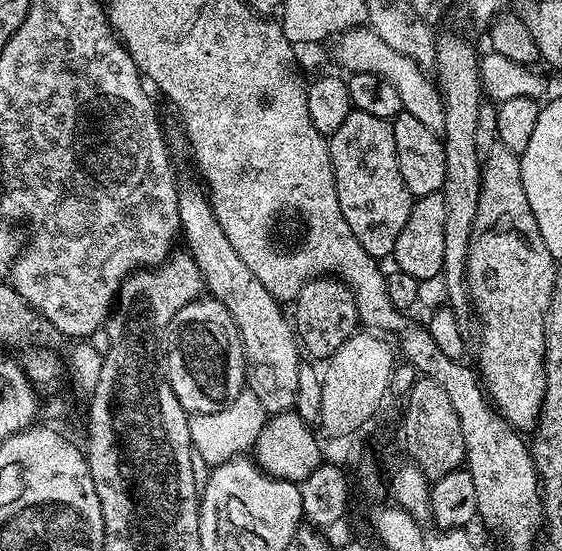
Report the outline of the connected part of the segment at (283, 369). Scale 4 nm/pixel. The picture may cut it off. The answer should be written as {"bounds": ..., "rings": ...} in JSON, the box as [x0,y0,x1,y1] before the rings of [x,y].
{"bounds":[179,184,302,414],"rings":[[[201,184],[184,186],[179,192],[179,220],[181,235],[185,239],[187,251],[195,260],[199,272],[204,279],[205,287],[216,299],[230,310],[231,317],[234,318],[235,325],[238,326],[240,341],[243,346],[245,383],[247,389],[257,394],[265,413],[275,414],[289,411],[296,403],[298,388],[298,370],[300,369],[302,358],[300,355],[300,344],[295,334],[293,323],[284,316],[281,303],[273,298],[273,295],[266,290],[262,282],[255,277],[254,272],[238,257],[234,246],[230,245],[230,240],[226,238],[222,226],[218,225],[218,220],[213,214],[212,204],[209,202],[208,193]]]}

